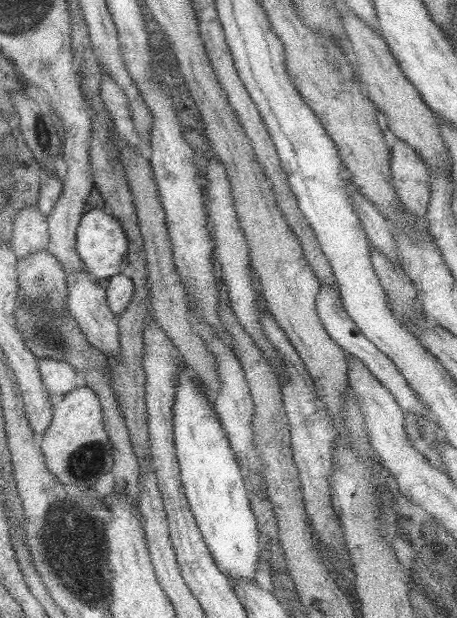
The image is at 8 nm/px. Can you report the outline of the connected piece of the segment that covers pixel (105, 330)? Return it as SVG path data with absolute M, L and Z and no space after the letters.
M84 272L66 274L65 305L67 313L77 323L85 342L105 355L107 360L120 361L118 318L107 307L104 286L93 282Z

